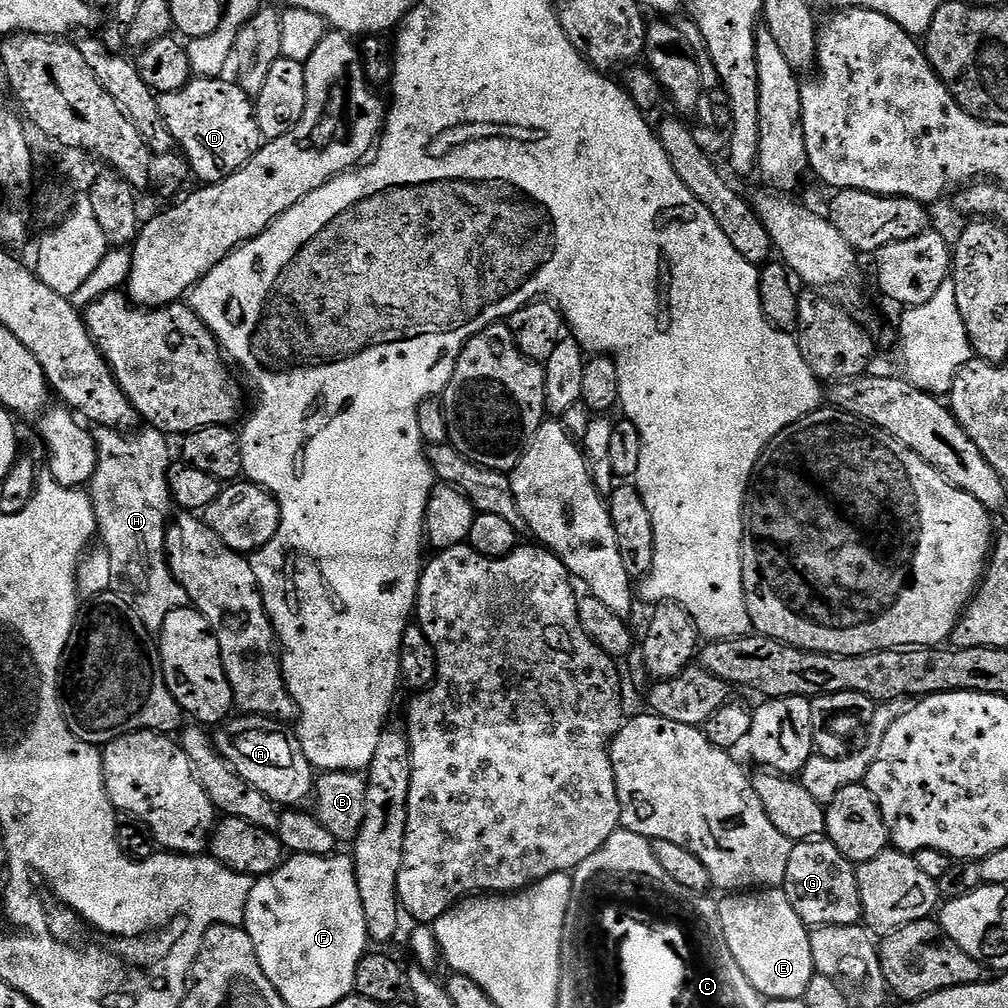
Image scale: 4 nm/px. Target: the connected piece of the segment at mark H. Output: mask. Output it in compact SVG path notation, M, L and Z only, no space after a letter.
M97 427L96 469L90 481L90 495L98 540L110 558L110 592L128 608L146 630L158 634L166 617L174 610L189 607L186 590L174 578L168 567L168 552L164 548L170 515L168 474L173 467L169 437L157 428L143 429L137 440L115 428Z

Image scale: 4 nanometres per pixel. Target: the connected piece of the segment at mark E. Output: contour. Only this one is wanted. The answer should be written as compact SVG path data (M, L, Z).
M781 887L759 889L736 895L728 894L720 899L722 900L718 912L716 911L716 922L724 931L728 950L748 981L768 1000L801 999L815 971L812 941L809 929L794 913L785 890Z

